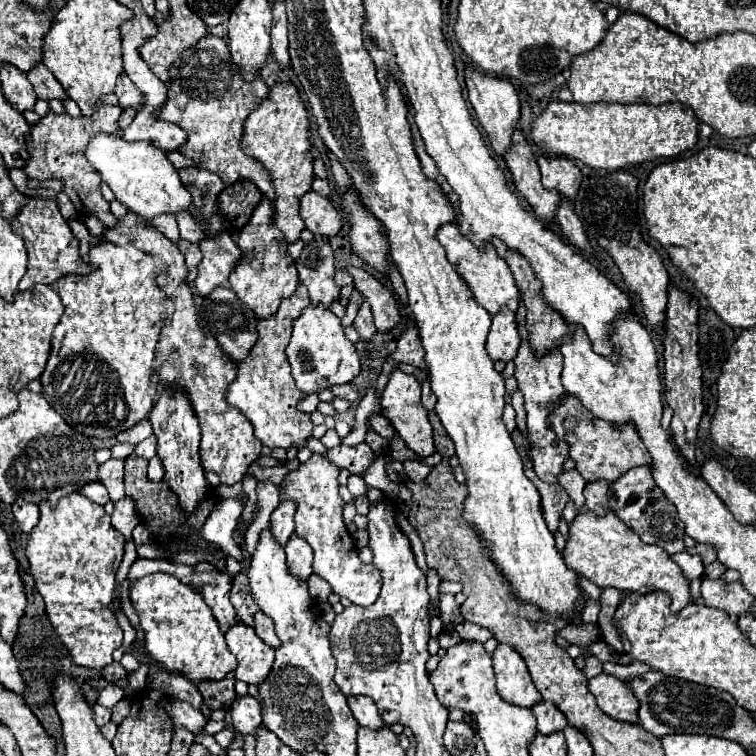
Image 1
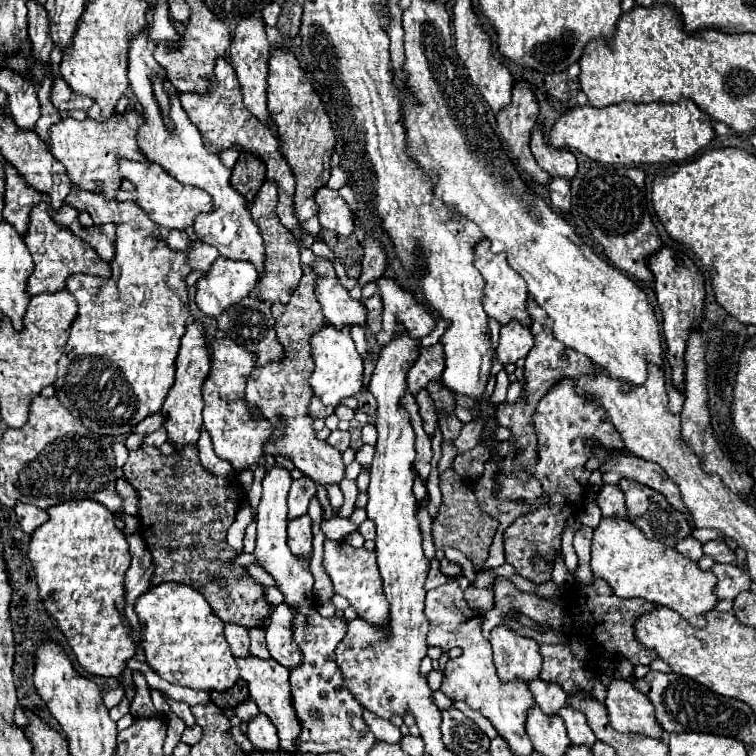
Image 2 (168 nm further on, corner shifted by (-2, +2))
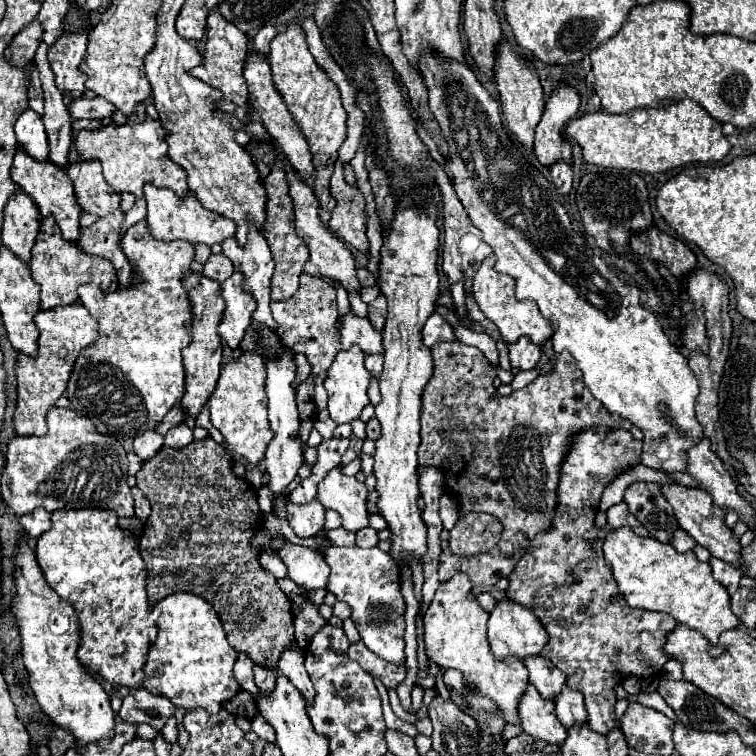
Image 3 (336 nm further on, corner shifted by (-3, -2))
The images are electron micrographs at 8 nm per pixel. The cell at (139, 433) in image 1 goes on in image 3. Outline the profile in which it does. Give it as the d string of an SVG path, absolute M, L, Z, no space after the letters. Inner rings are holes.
M175 406L175 408L161 420L161 424L157 426L157 432L165 436L171 428L175 428L175 426L179 426L179 424L183 424L183 422L185 422L185 412L183 412L181 406Z

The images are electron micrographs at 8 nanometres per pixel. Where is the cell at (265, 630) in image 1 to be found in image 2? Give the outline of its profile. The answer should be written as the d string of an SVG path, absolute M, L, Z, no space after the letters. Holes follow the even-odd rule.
M286 604L274 606L268 620L268 628L266 628L266 642L268 642L270 656L276 662L284 664L286 668L296 668L302 656L300 656L300 648L292 644L294 640L290 634L290 620L292 620L292 612Z

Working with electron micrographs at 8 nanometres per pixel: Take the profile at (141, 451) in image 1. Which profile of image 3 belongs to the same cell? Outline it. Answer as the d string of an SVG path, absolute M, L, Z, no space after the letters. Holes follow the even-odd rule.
M181 424L177 428L171 428L165 436L165 446L169 448L185 448L193 440L193 432L187 424Z

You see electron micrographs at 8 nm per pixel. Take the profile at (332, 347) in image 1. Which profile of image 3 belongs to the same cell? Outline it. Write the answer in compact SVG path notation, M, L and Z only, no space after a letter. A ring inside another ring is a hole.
M351 348L349 352L339 352L339 354L335 356L331 368L327 370L327 380L325 380L325 390L327 390L327 394L329 394L327 410L329 410L329 416L331 416L337 424L357 420L357 418L361 416L361 410L369 404L367 390L369 390L371 376L369 376L369 372L365 372L363 360L365 360L365 354L363 354L359 348Z

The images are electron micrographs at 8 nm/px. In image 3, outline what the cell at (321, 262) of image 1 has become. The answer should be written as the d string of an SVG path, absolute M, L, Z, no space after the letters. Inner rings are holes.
M351 312L347 316L341 316L341 324L343 350L349 350L357 344L365 354L383 354L381 332L377 332L367 318L359 318Z

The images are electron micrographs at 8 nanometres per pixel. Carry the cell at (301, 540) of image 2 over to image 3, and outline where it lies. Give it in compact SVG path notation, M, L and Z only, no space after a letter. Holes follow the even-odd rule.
M319 500L307 504L287 504L287 520L297 536L311 538L325 524L325 506Z

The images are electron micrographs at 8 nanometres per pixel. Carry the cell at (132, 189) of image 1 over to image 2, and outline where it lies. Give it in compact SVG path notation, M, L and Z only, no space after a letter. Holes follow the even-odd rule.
M120 158L118 160L118 172L120 172L122 178L126 178L134 184L136 194L138 194L136 204L160 228L184 230L184 228L192 226L192 220L194 220L196 214L212 208L212 198L208 196L208 192L204 192L200 188L188 188L188 186L176 182L172 176L168 176L168 172L164 172L164 168L160 168L154 162L138 162L138 160Z

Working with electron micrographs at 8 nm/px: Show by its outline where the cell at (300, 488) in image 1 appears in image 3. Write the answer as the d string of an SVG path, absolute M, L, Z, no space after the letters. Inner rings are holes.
M355 545L327 548L325 562L331 568L327 590L333 592L337 600L351 606L351 620L361 634L361 642L391 664L405 664L405 600L401 594L399 568L395 560L378 547L361 548Z

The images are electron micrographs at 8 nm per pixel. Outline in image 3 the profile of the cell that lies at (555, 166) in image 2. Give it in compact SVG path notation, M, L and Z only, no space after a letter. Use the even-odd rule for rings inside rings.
M561 84L547 98L541 122L535 128L535 156L541 164L551 166L557 160L571 162L571 144L563 130L567 122L577 114L581 96L577 88Z

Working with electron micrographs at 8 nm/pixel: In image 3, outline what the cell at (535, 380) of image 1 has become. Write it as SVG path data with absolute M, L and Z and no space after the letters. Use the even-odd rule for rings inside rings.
M591 428L591 432L581 432L581 436L573 438L573 448L565 458L561 468L561 480L557 488L559 504L555 512L553 526L547 532L541 532L531 540L525 556L519 560L515 572L509 574L509 590L515 602L523 606L533 606L537 618L545 624L549 642L541 650L541 654L551 660L561 672L567 674L567 684L579 688L585 696L587 708L587 724L601 734L607 734L615 728L615 688L629 676L637 676L641 680L661 676L661 670L671 656L663 650L667 636L675 630L677 622L671 616L661 612L645 612L639 608L627 606L623 600L617 582L611 576L611 568L603 558L603 542L605 536L613 532L611 526L595 528L595 518L599 512L599 500L603 490L623 474L625 468L635 468L641 464L641 442L631 436L629 430L617 428Z

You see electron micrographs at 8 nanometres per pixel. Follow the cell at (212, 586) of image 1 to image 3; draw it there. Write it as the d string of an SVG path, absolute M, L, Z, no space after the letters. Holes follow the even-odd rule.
M239 654L239 658L237 658L235 678L237 678L239 686L241 686L245 692L249 692L249 694L253 694L253 696L259 694L259 688L257 688L255 682L253 682L253 662L251 662L247 656L243 656L243 654Z

